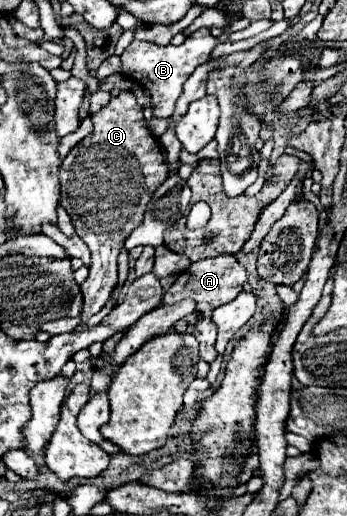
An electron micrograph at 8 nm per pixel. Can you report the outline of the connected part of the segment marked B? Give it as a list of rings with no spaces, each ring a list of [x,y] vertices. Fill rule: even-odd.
[[[198,29],[192,35],[186,37],[186,41],[180,47],[174,45],[154,45],[148,41],[132,41],[126,51],[122,53],[122,73],[132,77],[134,81],[140,81],[152,95],[150,107],[156,119],[168,119],[174,113],[176,101],[182,93],[182,85],[186,77],[202,63],[206,57],[210,57],[212,49],[218,45],[218,37],[210,33],[210,29]]]

